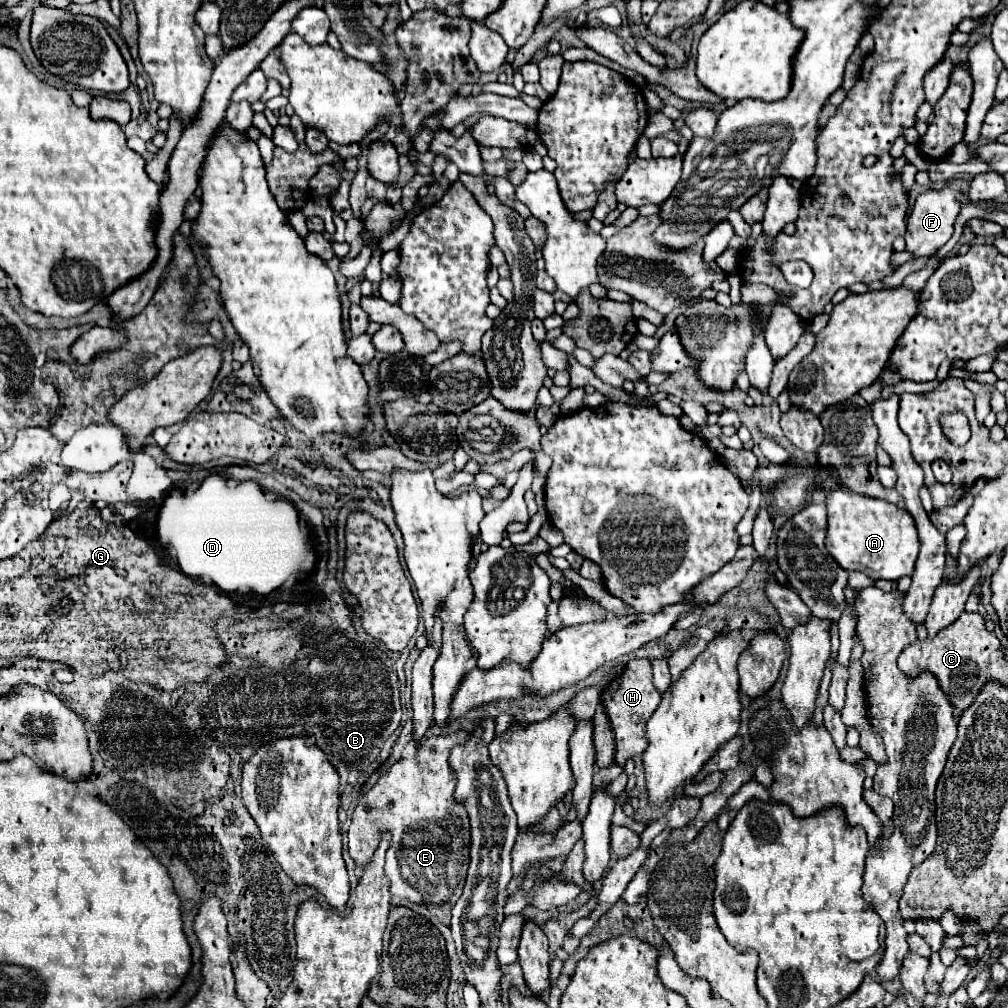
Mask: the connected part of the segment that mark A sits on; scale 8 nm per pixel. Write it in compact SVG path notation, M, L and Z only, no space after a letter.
M837 489L827 497L827 537L825 547L847 571L863 571L871 579L897 581L913 573L919 553L919 539L913 517L897 505Z

